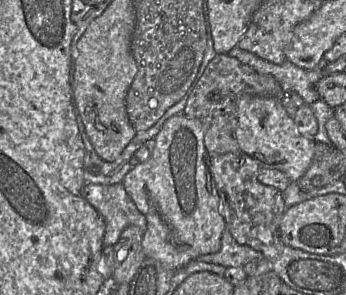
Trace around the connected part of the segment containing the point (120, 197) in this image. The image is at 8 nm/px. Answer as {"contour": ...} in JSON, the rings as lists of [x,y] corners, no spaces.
{"contour":[[[121,183],[84,184],[82,195],[105,221],[103,246],[114,246],[129,225],[137,226],[142,234],[145,232],[146,218]]]}

